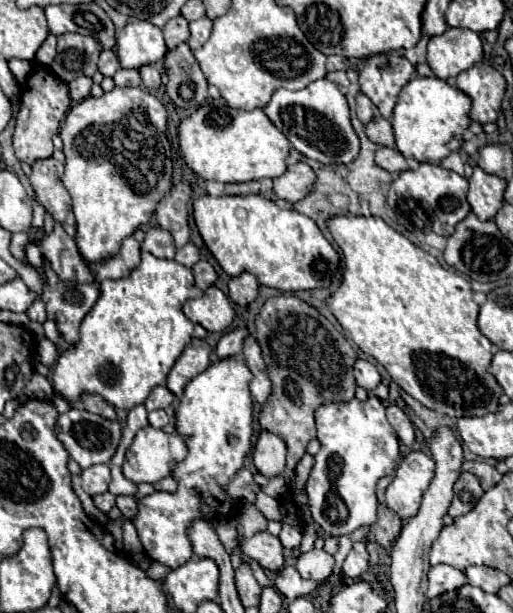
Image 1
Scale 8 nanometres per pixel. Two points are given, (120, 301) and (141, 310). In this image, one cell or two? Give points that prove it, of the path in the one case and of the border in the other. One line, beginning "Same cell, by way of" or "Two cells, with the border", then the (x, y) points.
Same cell, by way of (133, 301)

